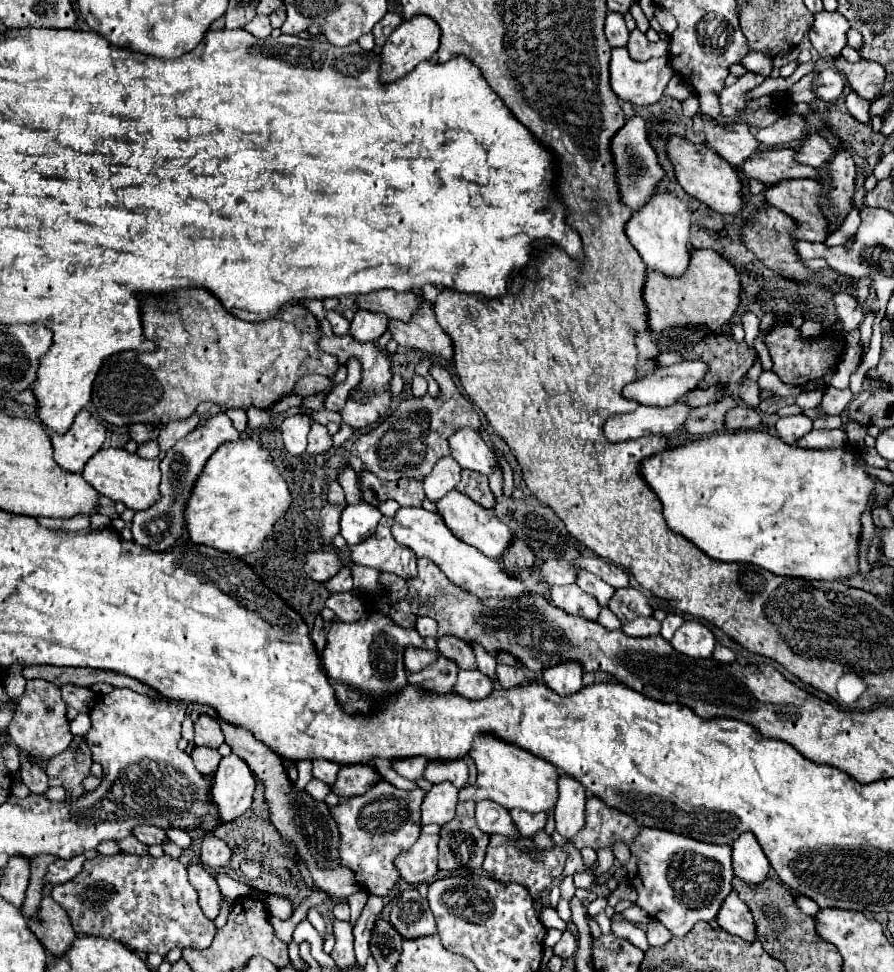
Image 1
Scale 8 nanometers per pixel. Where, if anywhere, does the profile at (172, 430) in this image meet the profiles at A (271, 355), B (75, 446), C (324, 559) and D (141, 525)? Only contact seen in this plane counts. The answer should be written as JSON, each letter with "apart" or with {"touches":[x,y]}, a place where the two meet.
{"A":{"touches":[176,420]},"B":"apart","C":"apart","D":{"touches":[181,438]}}

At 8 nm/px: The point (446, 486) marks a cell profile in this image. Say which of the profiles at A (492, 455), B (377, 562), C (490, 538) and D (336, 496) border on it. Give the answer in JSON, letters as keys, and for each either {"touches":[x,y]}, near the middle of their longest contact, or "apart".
{"A":{"touches":[456,461]},"B":"apart","C":{"touches":[445,495]},"D":"apart"}

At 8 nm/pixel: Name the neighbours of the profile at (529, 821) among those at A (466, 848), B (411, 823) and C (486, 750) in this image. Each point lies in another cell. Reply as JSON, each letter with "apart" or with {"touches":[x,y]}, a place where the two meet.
{"A":"apart","B":"apart","C":{"touches":[527,812]}}

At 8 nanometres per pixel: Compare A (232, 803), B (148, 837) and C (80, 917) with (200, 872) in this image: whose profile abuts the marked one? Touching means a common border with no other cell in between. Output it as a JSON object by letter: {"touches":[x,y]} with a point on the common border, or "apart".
{"A":"apart","B":"apart","C":{"touches":[197,895]}}

